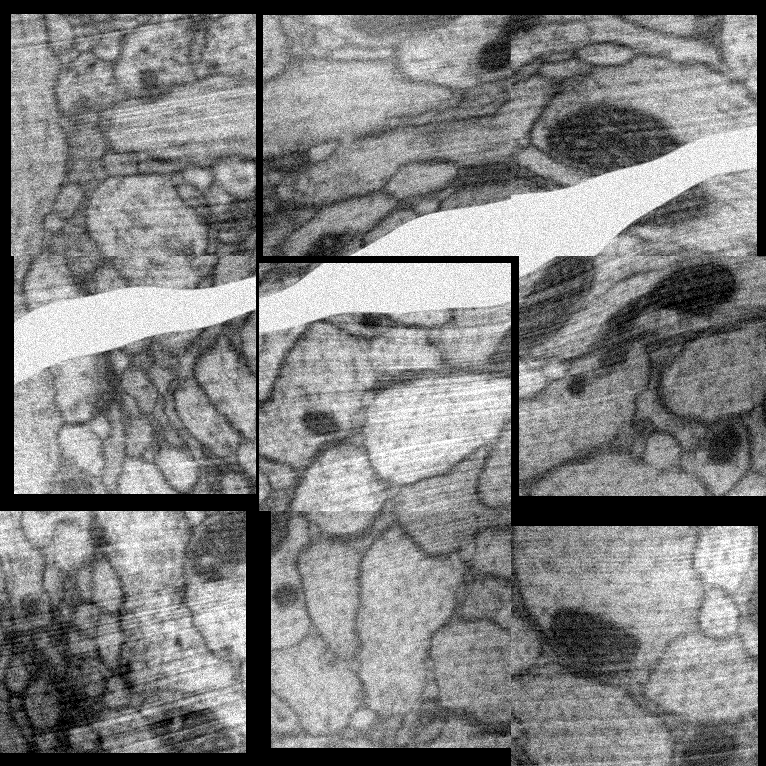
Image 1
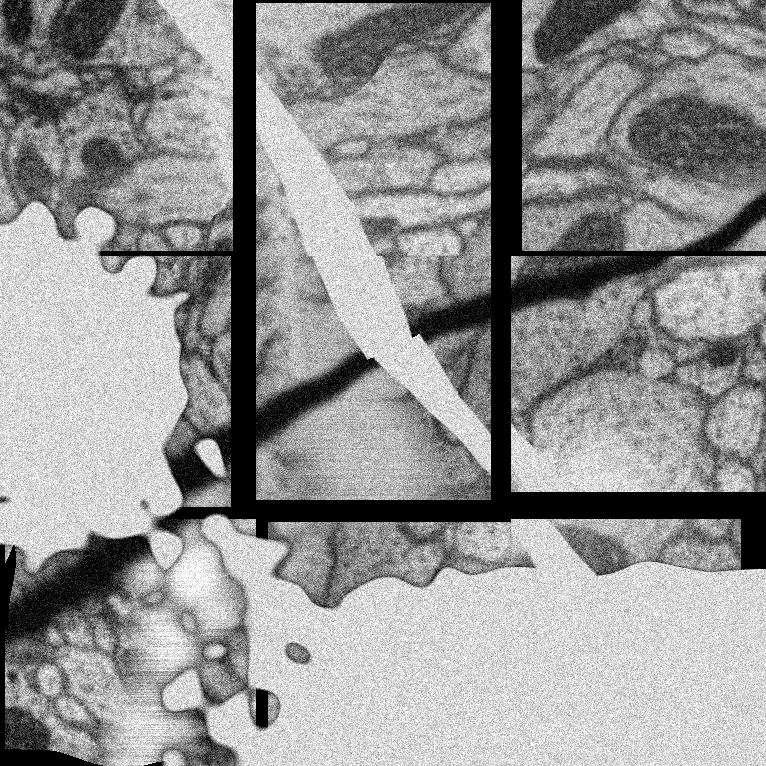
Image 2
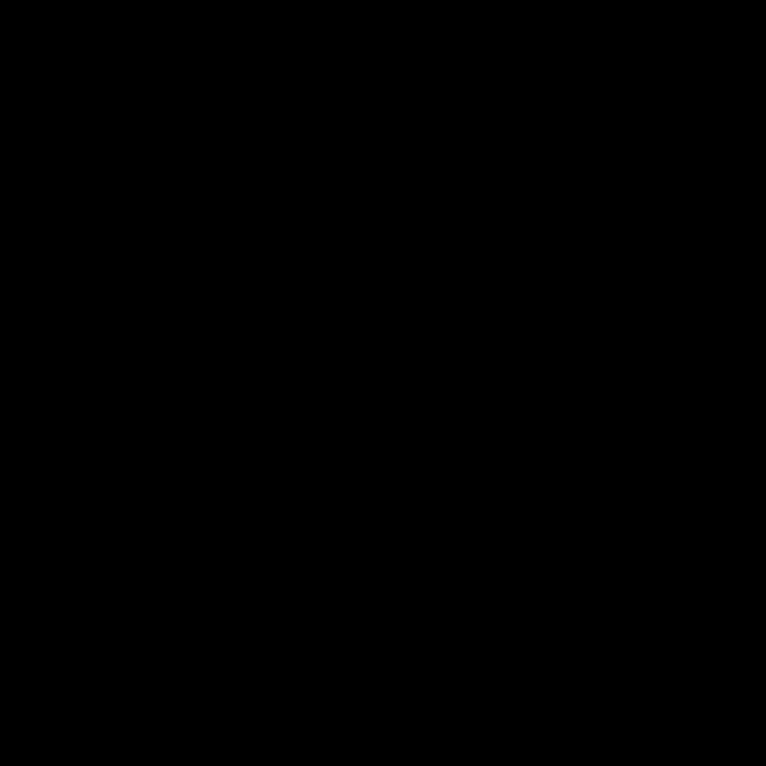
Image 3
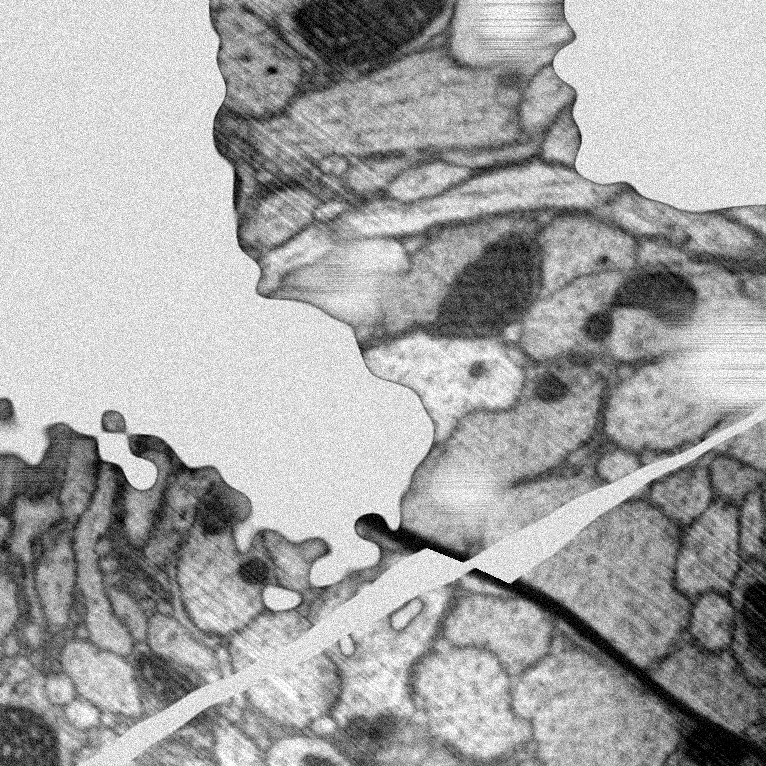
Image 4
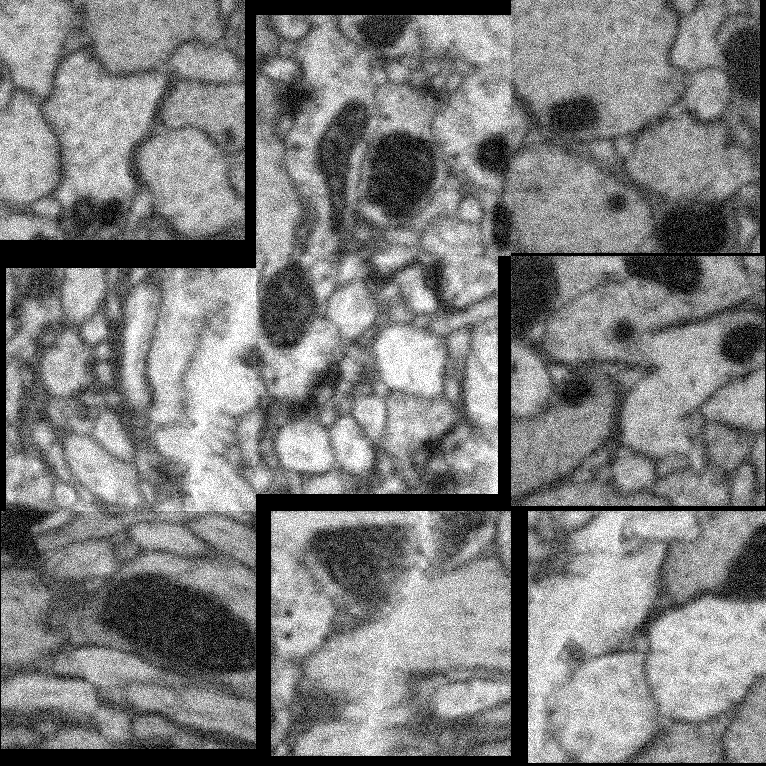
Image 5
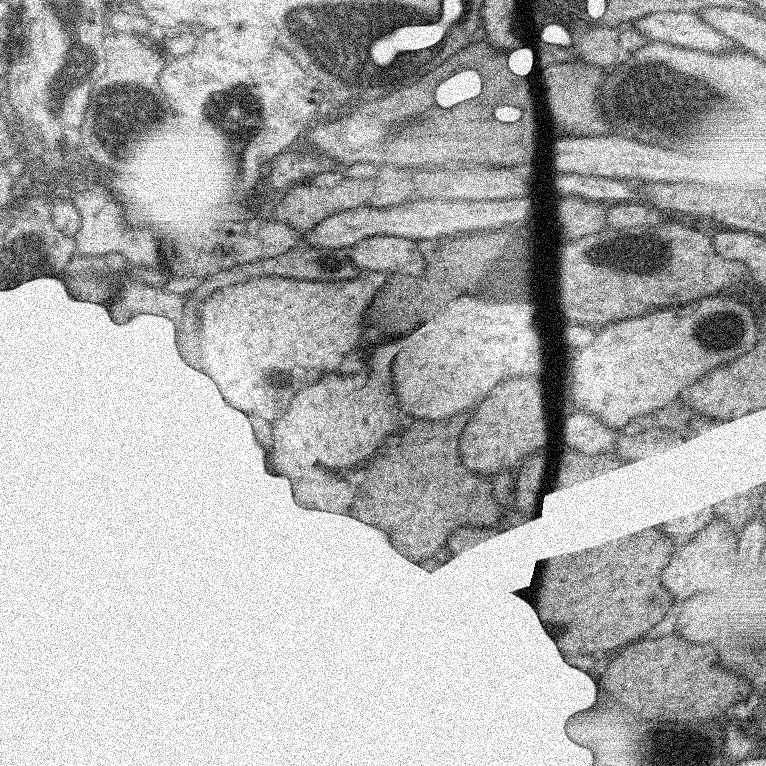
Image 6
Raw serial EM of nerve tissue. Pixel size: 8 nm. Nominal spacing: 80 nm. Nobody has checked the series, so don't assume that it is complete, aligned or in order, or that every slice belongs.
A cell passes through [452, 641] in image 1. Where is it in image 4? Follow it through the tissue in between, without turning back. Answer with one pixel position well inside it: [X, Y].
[468, 694]

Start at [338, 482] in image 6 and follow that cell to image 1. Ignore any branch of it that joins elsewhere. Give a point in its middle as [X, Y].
[331, 573]

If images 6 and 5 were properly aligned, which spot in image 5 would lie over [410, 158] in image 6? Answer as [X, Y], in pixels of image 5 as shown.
[428, 667]

